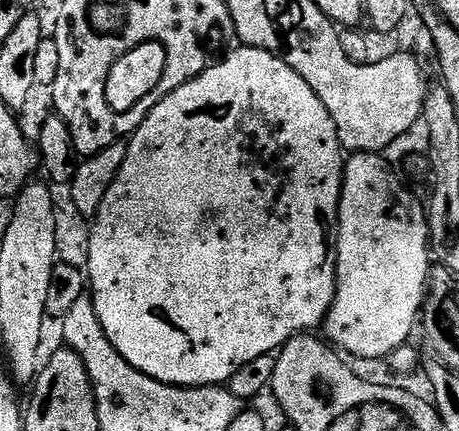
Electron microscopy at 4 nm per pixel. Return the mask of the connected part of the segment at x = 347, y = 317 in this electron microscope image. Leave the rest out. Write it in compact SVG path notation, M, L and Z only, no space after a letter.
M354 152L345 159L336 231L334 271L338 283L334 303L326 315L324 331L325 337L347 355L386 360L411 341L410 333L413 330L415 333L419 325L424 295L428 290L426 277L430 274L430 262L432 266L432 251L430 230L426 226L427 207L418 203L417 196L398 179L397 172L382 157L378 152Z

